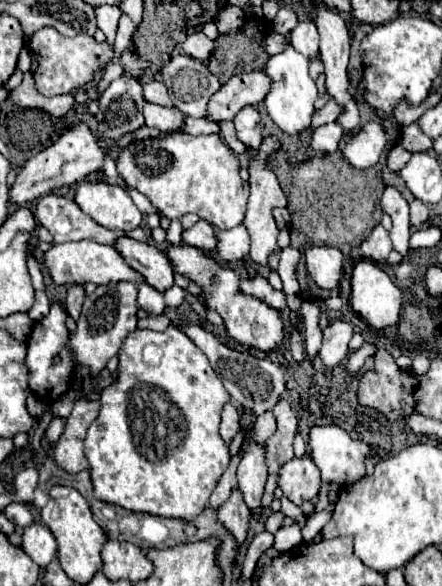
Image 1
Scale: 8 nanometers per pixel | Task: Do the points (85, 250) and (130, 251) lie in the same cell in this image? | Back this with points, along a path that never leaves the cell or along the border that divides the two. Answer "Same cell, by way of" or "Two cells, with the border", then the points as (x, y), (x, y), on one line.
Two cells, with the border (113, 246), (127, 262), (127, 265), (130, 265), (131, 269), (134, 269), (145, 278), (145, 282)

